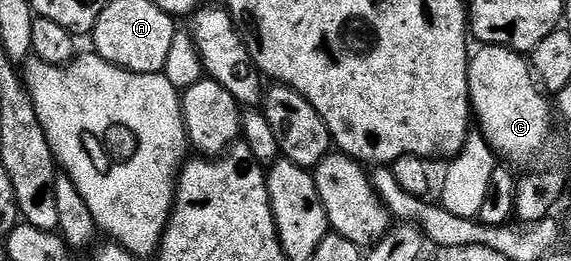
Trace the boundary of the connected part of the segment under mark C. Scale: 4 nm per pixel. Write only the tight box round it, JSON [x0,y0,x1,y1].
[469,45,555,164]

